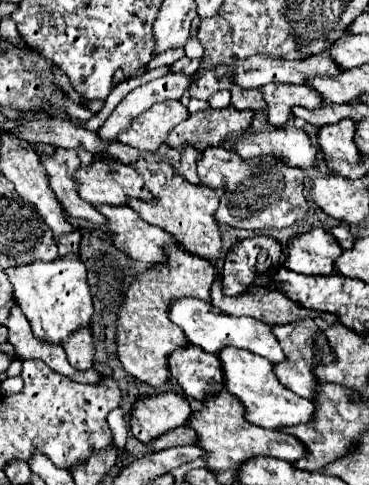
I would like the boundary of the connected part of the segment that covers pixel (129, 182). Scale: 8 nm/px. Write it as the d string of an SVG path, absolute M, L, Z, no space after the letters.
M94 160L90 168L80 168L74 178L80 182L80 198L94 206L124 206L130 196L154 202L154 196L144 188L142 176L130 164Z

